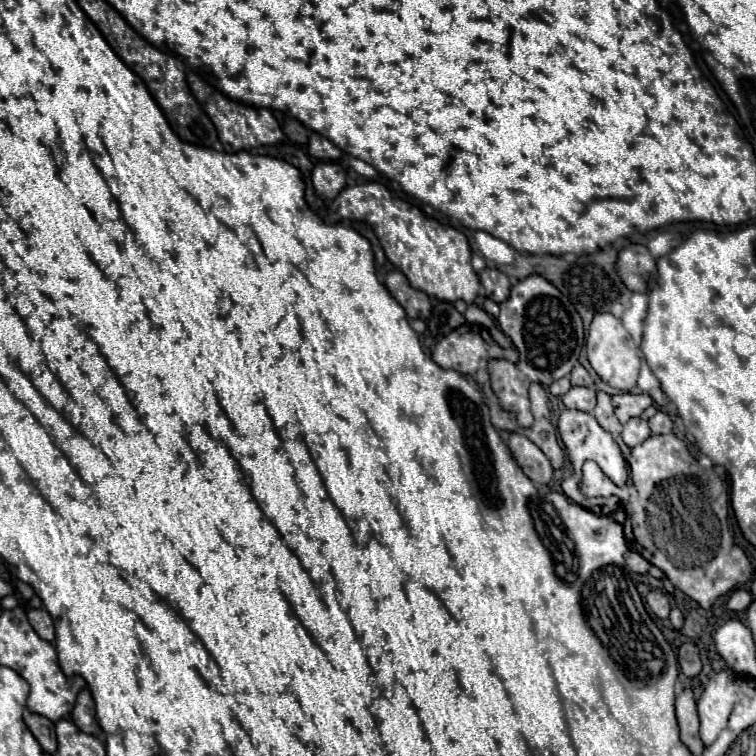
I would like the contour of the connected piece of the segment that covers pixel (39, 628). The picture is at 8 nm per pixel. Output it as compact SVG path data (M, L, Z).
M27 610L27 618L33 626L33 630L39 634L39 638L53 642L53 620L45 610Z

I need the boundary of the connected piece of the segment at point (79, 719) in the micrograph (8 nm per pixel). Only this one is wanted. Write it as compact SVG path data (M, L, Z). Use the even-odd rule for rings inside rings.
M81 690L79 696L77 696L77 704L71 712L71 718L73 722L85 732L85 734L93 734L93 736L99 736L103 730L95 718L95 702L89 694L89 690Z

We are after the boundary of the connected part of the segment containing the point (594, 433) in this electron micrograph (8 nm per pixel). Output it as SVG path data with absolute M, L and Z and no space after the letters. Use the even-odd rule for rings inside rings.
M563 410L561 416L559 416L559 434L561 434L561 440L567 448L567 458L573 466L573 474L563 480L561 488L565 492L565 496L569 496L573 502L577 502L579 506L583 506L585 510L591 510L593 514L599 514L599 516L609 516L613 514L617 508L619 508L619 498L617 496L611 496L611 498L585 498L581 492L579 492L579 480L581 480L581 464L585 460L595 460L599 464L599 468L609 476L609 480L617 486L625 486L629 478L629 467L619 446L615 444L613 436L603 430L599 426L599 422L595 420L593 414L587 414L587 412L581 412L581 410Z

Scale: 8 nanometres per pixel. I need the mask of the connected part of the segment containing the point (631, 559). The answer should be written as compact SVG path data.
M625 552L625 564L633 570L633 572L637 572L637 574L645 574L647 570L649 570L649 562L641 556L641 554L637 554L637 552Z

